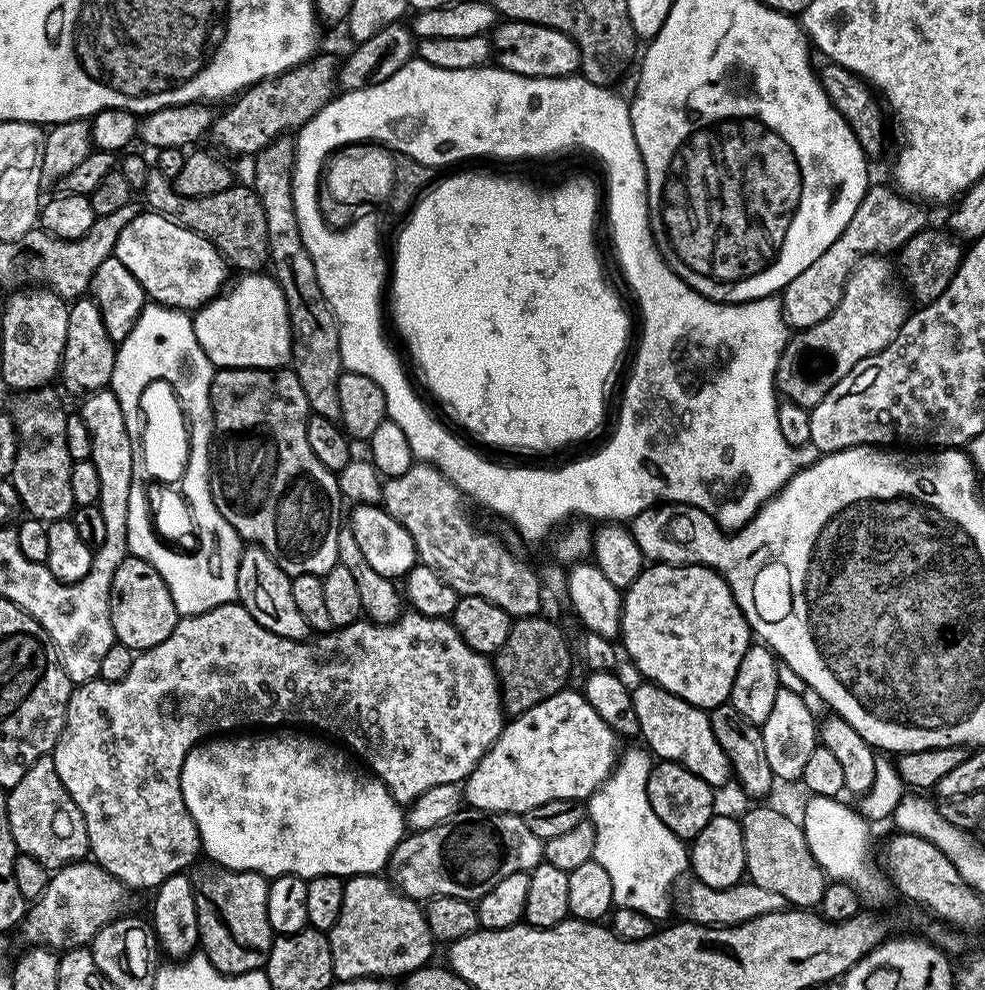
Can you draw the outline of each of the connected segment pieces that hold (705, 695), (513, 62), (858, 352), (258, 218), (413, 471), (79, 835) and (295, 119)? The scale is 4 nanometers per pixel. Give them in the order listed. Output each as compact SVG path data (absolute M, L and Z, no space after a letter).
M656 562L623 593L619 639L645 681L711 710L729 703L738 662L753 643L754 633L730 586L713 568Z
M504 20L497 23L490 39L495 63L508 72L530 78L562 78L580 72L578 46L566 34L550 26L521 20Z
M877 254L859 260L856 269L844 283L844 293L838 306L834 306L834 310L822 322L799 329L782 350L776 367L779 395L803 408L816 408L818 402L830 394L832 387L846 378L846 374L850 374L858 362L862 362L862 358L870 358L890 346L910 315L910 307L895 284L888 258Z
M152 170L149 171L146 178L146 186L142 189L142 196L148 199L147 207L151 211L157 212L160 216L164 216L167 220L172 220L176 224L181 224L184 228L202 234L202 238L209 240L224 255L224 259L228 261L233 269L241 268L239 270L241 273L256 274L263 269L260 268L263 264L265 267L269 263L266 210L262 210L262 202L258 198L255 188L251 186L245 186L245 188L233 186L222 190L222 194L210 194L206 198L186 198L176 192L170 181L161 172Z
M413 463L406 474L383 481L382 507L414 538L419 563L434 570L460 596L477 596L502 606L513 618L535 616L540 610L541 585L535 567L512 556L496 536L487 536L464 513L466 497L432 464Z
M51 755L38 758L38 762L22 774L22 782L8 792L8 825L17 853L38 858L38 862L50 870L65 868L89 855L82 810L78 810L66 786L62 786L62 778L58 778L58 770L54 770Z
M323 52L313 56L305 64L288 69L281 76L259 80L257 84L239 93L232 102L236 104L229 103L229 108L213 119L207 135L207 139L212 140L211 147L221 148L216 150L221 153L229 152L232 156L252 158L266 146L281 139L285 133L295 133L306 122L310 122L310 118L314 118L318 110L325 108L338 92L340 60Z

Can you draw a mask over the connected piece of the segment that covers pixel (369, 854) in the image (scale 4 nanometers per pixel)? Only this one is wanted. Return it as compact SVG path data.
M260 730L257 732L260 732L257 736L224 734L219 738L208 738L194 745L186 754L186 762L182 766L182 778L180 779L182 798L186 802L186 810L190 810L190 818L194 818L196 823L203 855L211 863L221 864L223 868L233 868L239 872L258 872L261 876L269 878L277 876L311 878L322 874L347 878L383 873L387 869L388 859L392 857L392 851L406 835L405 809L397 804L388 787L371 772L361 767L343 747L329 742L323 735L313 734L308 730Z

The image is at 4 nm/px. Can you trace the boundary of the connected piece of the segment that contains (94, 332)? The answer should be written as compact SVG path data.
M77 298L71 301L68 309L70 326L66 326L66 348L62 352L58 380L64 383L65 393L73 392L83 398L89 392L100 392L109 387L114 374L117 345L106 334L106 322L102 322L102 310L91 298Z

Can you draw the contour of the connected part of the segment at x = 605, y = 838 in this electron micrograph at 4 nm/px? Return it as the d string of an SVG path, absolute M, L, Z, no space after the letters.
M639 747L628 748L625 752L623 749L619 753L616 767L612 770L612 775L586 801L586 816L587 819L592 821L594 834L596 835L592 859L598 862L598 866L604 867L606 874L610 874L610 886L614 890L612 903L616 908L638 910L638 914L646 914L651 920L664 922L669 919L669 917L667 918L668 911L671 913L674 908L674 889L677 887L681 877L685 875L683 872L687 873L689 871L690 848L650 808L648 783L650 782L654 756L647 747Z

